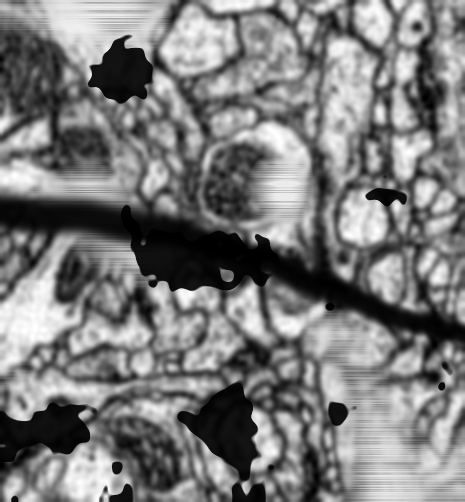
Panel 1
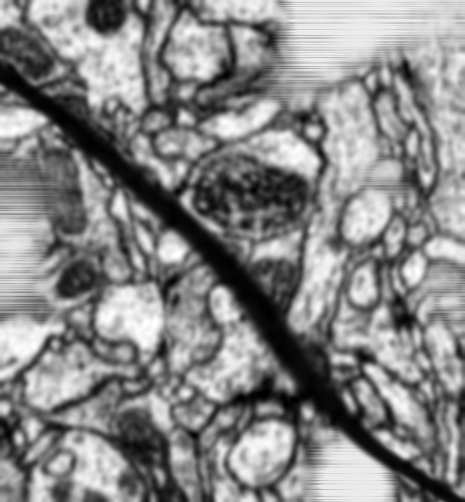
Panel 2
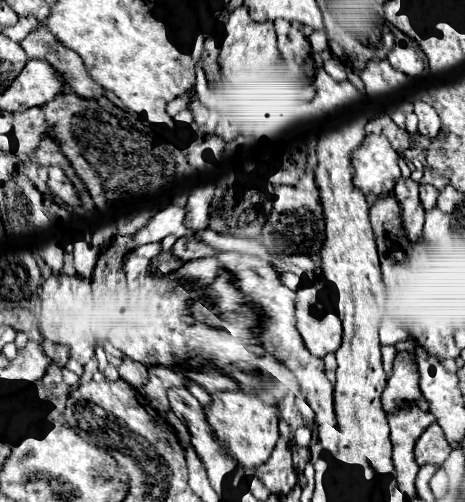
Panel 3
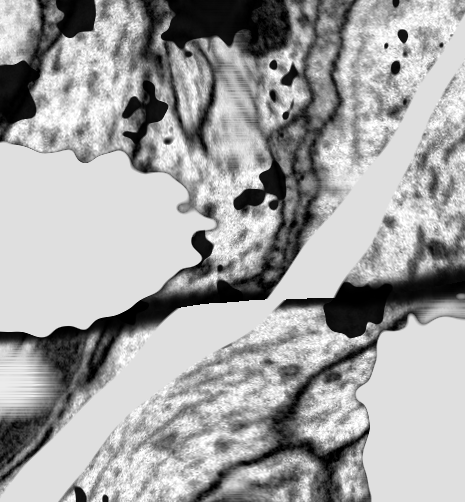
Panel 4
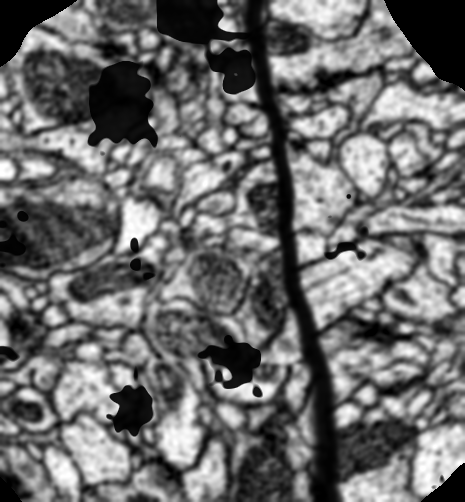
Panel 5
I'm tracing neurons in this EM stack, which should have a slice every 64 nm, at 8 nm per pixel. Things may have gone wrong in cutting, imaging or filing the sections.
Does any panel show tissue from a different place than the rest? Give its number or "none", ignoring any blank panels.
4

